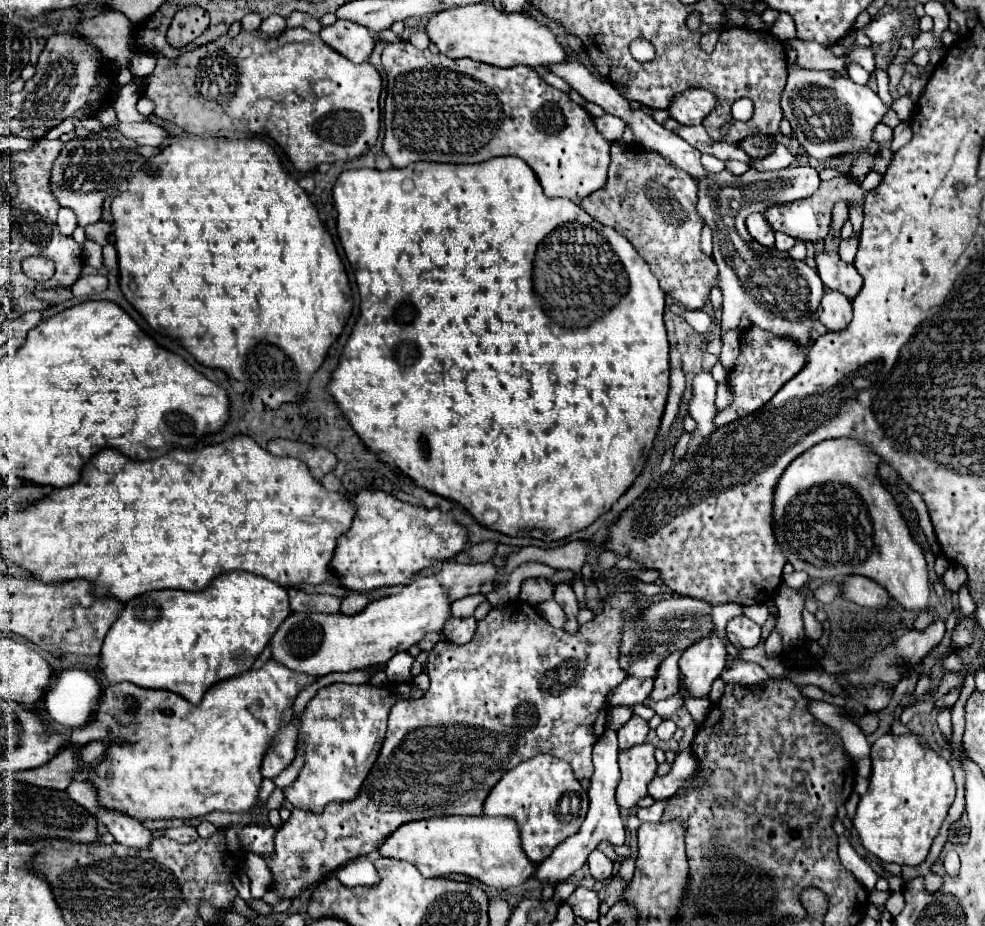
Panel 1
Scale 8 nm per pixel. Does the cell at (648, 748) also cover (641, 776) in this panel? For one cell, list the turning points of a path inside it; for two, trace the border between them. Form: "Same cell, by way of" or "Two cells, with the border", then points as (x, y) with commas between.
Same cell, by way of (635, 760)

